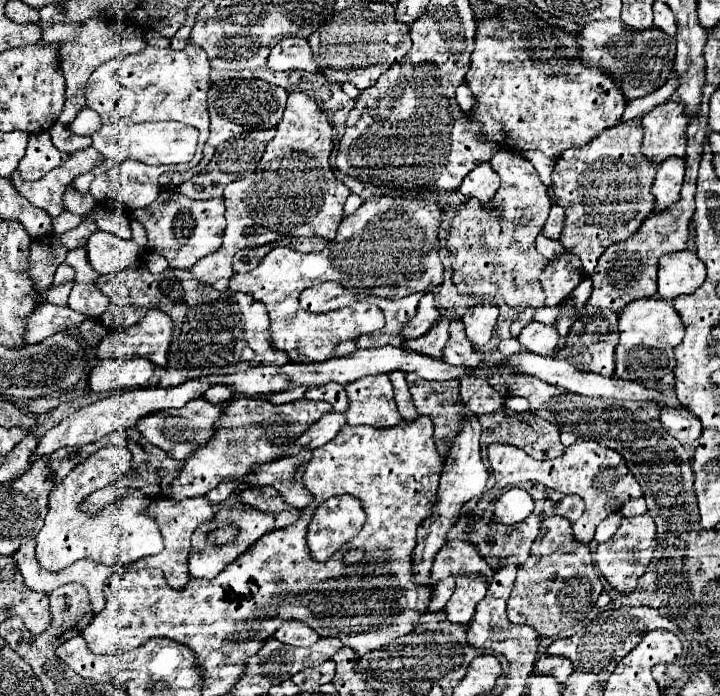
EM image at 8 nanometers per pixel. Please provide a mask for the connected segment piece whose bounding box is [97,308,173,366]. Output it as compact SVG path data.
M157 308L123 332L109 332L97 346L97 356L105 358L137 358L143 356L157 366L167 364L167 348L171 342L173 322Z

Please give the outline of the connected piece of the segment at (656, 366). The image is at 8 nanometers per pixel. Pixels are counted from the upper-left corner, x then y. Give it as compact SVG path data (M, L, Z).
M651 298L635 300L619 316L619 344L615 350L615 376L639 382L647 388L655 386L665 374L675 370L673 348L683 340L685 326L669 300Z

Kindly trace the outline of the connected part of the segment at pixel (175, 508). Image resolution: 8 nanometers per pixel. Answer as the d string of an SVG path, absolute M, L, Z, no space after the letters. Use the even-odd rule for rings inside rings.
M199 496L199 498L187 498L183 502L167 502L167 500L157 500L153 502L153 506L149 508L149 514L157 520L157 524L161 526L161 534L165 540L165 548L163 552L155 554L155 556L147 556L143 558L143 566L145 568L159 568L163 570L167 584L171 584L173 588L183 588L189 580L189 570L187 570L187 556L189 556L189 542L191 542L191 534L197 528L197 524L211 520L213 518L213 508L207 502L207 498Z

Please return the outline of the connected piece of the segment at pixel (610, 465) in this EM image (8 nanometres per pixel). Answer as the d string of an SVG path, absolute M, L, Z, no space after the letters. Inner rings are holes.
M577 438L575 444L565 448L563 456L559 456L555 460L545 460L545 462L531 460L523 450L509 446L509 444L491 444L487 448L487 460L493 468L496 484L491 490L483 494L483 499L478 502L480 509L486 509L489 502L495 500L507 486L519 485L527 482L527 480L535 480L535 482L545 484L549 488L555 488L557 492L577 494L585 500L585 506L587 506L583 512L583 518L579 518L573 524L573 538L581 544L589 544L593 540L595 528L609 514L619 512L619 508L625 502L643 496L643 490L637 484L635 476L629 472L623 456L615 450L609 450L601 442L593 442L593 440Z

